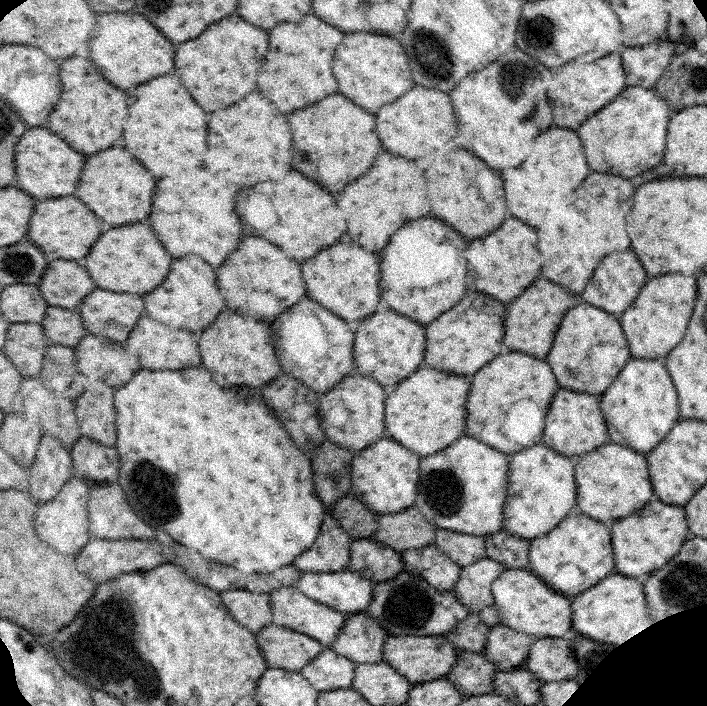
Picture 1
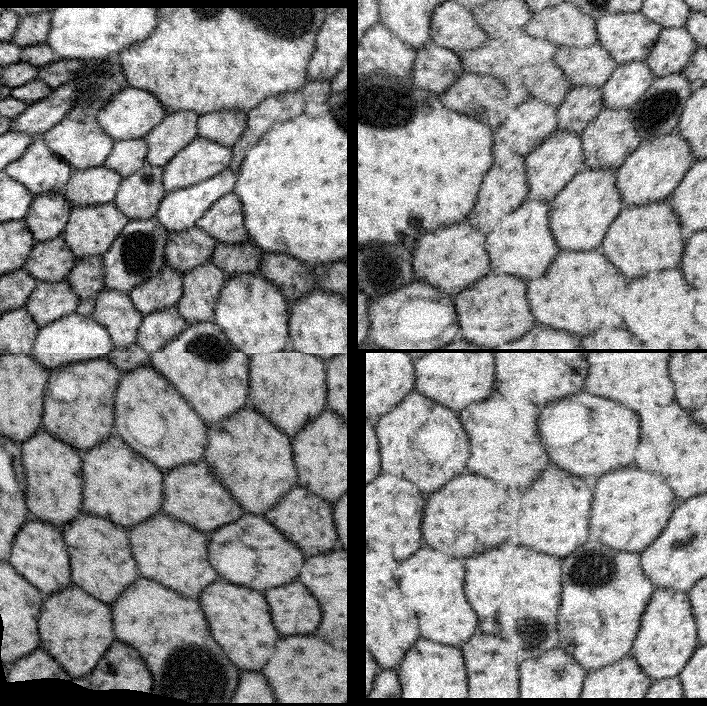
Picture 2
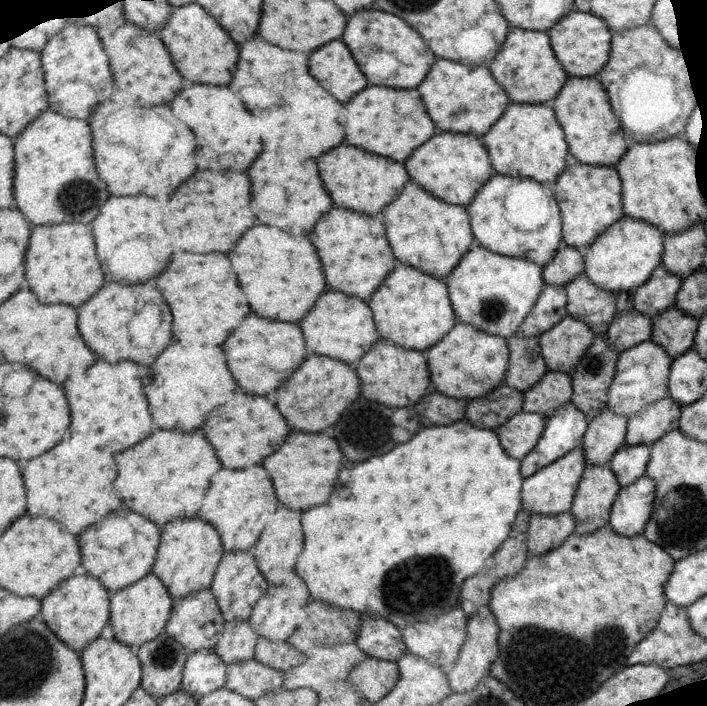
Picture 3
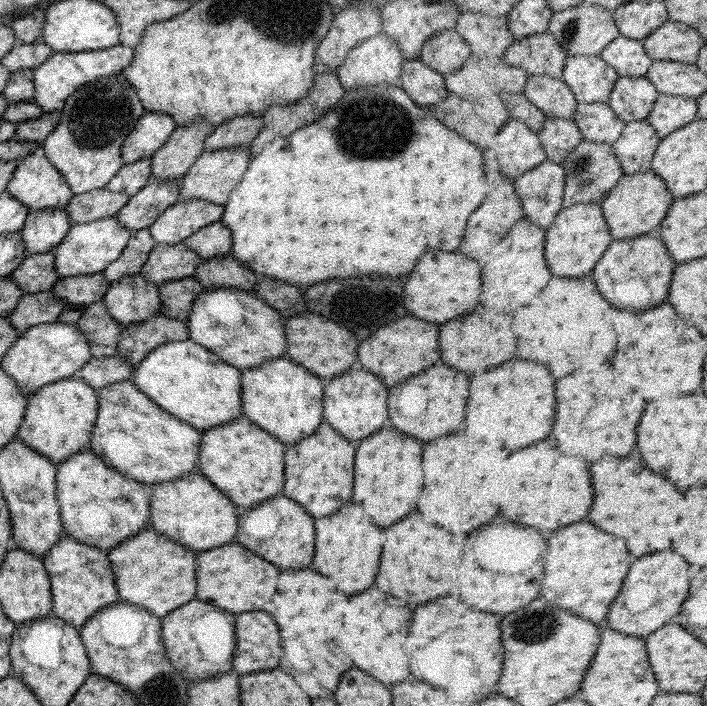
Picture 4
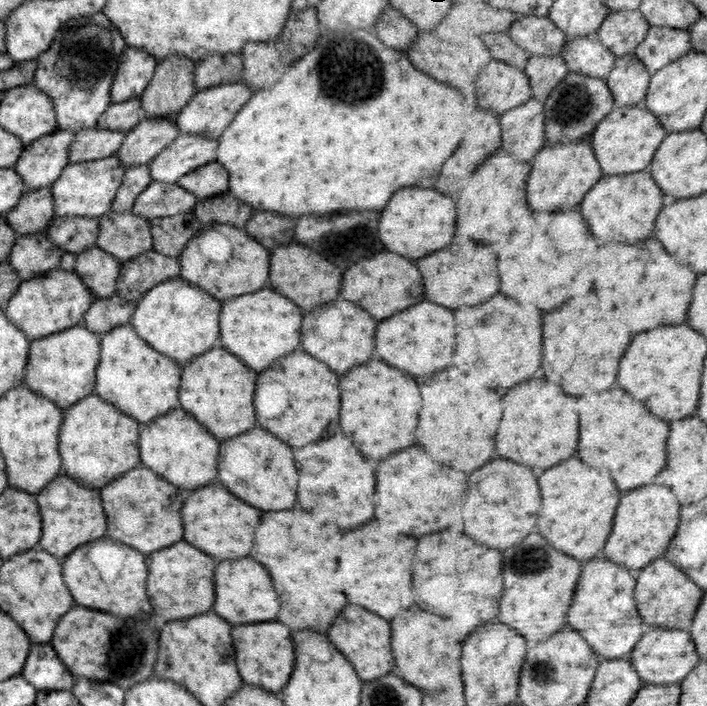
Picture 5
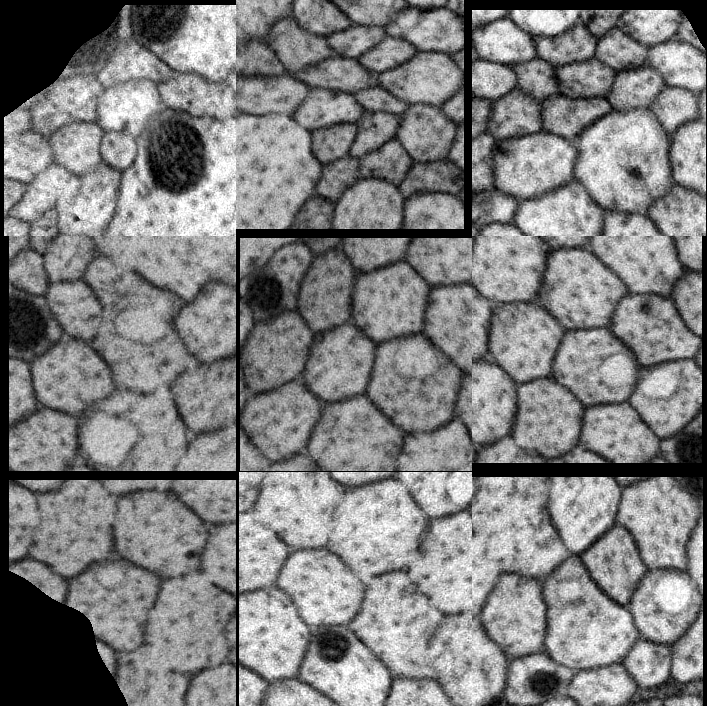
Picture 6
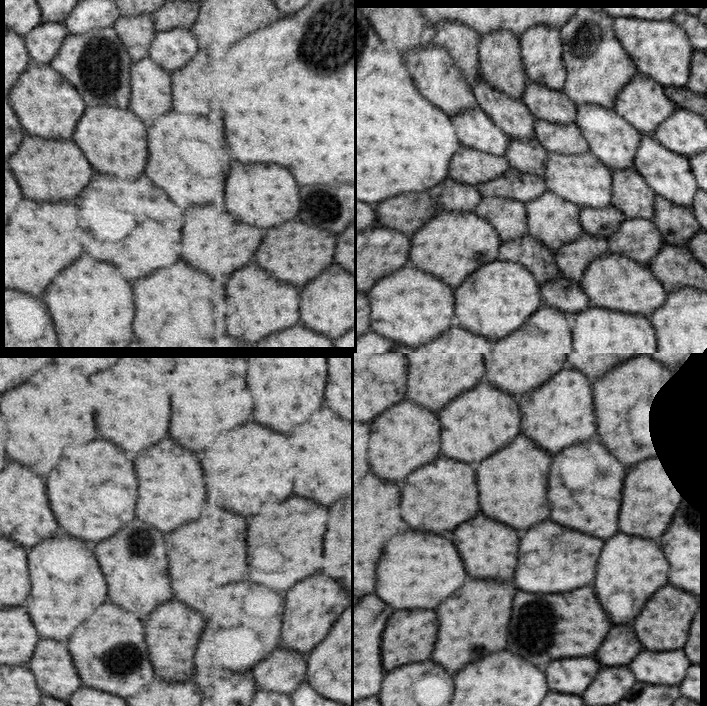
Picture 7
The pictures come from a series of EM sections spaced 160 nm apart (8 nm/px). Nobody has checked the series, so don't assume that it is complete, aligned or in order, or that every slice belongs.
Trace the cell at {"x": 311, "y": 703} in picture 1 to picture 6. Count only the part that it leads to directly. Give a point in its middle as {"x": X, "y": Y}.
{"x": 312, "y": 11}

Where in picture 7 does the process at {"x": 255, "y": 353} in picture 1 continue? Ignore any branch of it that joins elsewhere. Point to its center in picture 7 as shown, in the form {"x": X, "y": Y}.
{"x": 264, "y": 196}

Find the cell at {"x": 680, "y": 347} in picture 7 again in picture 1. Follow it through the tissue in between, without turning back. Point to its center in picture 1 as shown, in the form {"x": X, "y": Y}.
{"x": 614, "y": 611}

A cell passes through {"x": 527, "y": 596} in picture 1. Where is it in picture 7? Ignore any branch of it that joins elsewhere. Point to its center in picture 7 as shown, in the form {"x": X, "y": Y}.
{"x": 616, "y": 283}

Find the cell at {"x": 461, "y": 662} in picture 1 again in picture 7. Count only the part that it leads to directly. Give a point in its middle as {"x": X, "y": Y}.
{"x": 632, "y": 194}

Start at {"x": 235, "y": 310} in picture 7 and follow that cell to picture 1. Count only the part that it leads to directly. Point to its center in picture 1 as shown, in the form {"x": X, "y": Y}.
{"x": 344, "y": 278}

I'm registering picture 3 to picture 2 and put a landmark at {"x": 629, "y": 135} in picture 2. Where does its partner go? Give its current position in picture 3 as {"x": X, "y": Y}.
{"x": 181, "y": 620}

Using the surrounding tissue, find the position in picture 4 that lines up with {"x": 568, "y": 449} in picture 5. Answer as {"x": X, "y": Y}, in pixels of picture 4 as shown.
{"x": 581, "y": 508}

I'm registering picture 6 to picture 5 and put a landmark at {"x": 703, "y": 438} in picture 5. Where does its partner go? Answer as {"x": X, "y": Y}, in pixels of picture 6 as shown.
{"x": 134, "y": 681}

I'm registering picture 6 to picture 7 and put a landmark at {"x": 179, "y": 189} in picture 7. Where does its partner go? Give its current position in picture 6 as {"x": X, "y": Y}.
{"x": 144, "y": 367}

